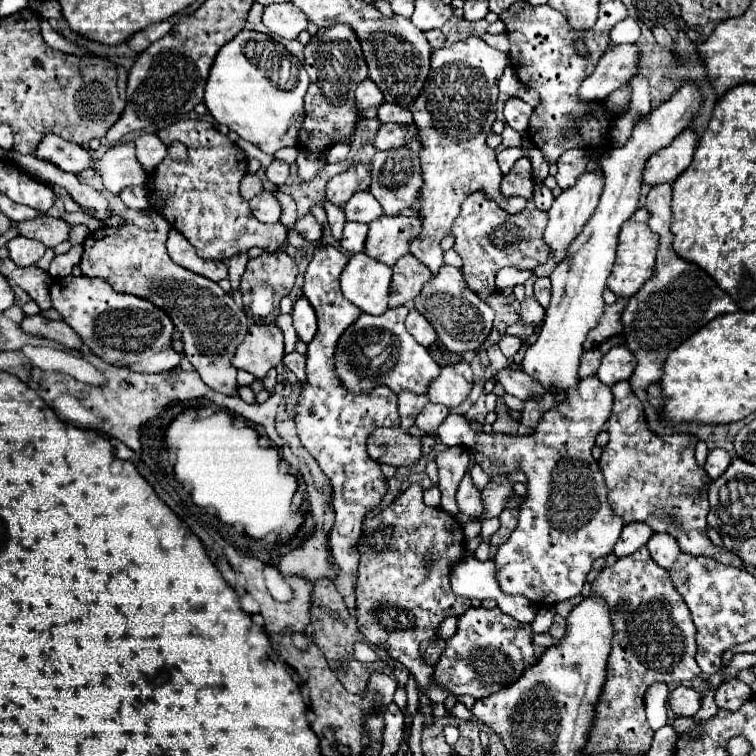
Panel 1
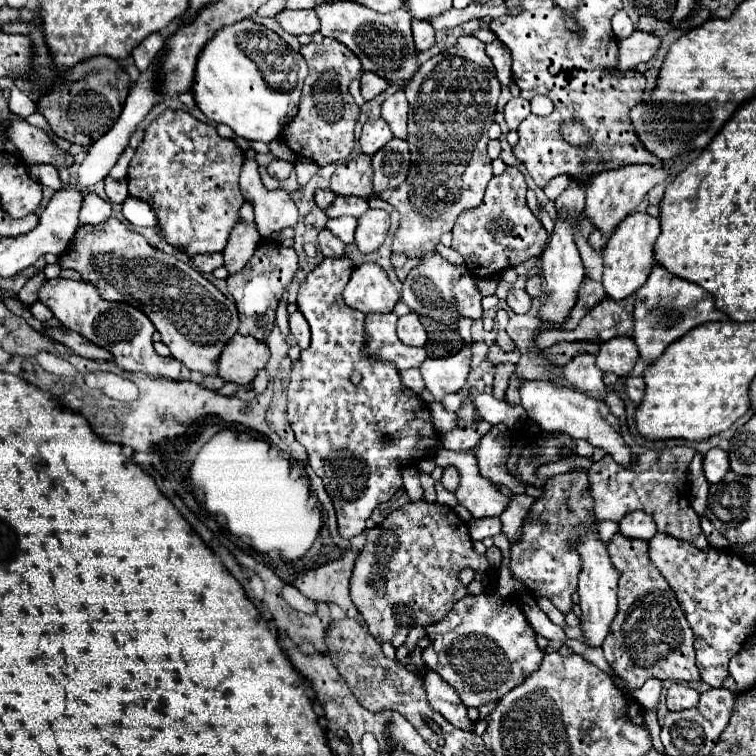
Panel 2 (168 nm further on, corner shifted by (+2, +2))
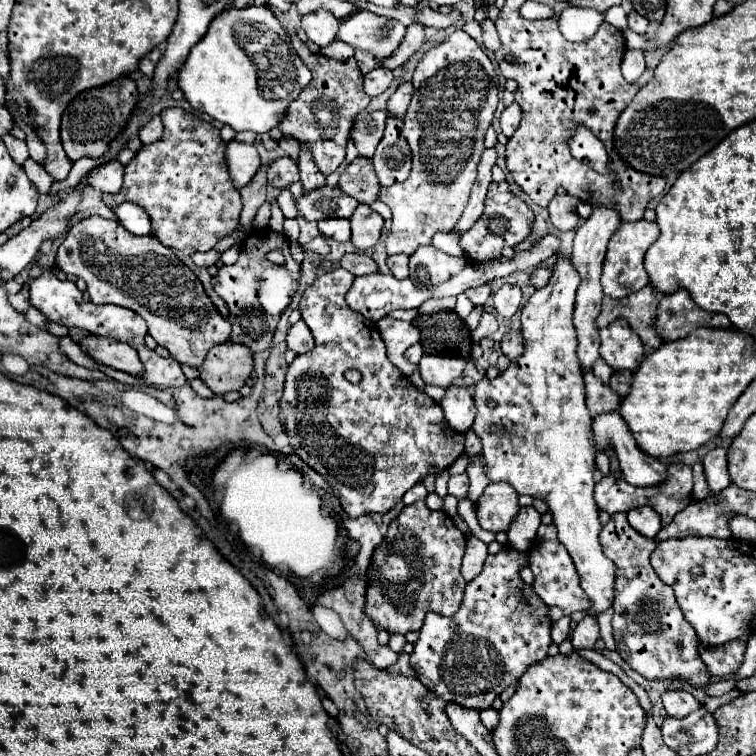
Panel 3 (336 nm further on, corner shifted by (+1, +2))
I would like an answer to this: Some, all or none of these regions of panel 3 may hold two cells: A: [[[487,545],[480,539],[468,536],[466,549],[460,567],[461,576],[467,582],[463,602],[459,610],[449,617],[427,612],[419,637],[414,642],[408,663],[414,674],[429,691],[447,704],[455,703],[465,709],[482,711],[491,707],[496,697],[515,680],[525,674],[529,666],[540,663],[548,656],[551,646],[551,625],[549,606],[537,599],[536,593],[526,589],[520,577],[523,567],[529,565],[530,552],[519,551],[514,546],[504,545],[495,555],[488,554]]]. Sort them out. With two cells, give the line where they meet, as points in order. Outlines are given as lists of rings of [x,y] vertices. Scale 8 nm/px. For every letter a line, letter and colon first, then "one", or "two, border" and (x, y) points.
A: two, border (487, 553), (479, 572), (467, 582)

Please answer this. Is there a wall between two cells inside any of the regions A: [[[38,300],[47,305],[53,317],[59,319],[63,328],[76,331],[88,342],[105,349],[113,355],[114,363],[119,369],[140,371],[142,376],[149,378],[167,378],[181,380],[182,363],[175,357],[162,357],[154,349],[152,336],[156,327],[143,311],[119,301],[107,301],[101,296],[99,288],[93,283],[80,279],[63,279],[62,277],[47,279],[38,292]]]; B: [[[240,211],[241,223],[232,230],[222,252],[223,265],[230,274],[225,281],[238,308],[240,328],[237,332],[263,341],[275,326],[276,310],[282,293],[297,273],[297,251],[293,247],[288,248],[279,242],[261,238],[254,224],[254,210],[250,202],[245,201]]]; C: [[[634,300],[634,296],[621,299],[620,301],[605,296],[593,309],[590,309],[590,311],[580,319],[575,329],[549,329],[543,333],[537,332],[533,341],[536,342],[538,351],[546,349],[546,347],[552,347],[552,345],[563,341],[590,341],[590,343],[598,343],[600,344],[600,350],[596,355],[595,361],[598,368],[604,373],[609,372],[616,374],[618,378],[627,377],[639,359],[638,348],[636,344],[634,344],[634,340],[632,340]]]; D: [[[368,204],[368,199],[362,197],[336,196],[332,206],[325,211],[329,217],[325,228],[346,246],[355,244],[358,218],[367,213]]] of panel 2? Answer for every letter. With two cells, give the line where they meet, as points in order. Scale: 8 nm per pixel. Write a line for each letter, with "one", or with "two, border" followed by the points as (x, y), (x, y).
A: one
B: two, border (262, 239), (256, 245), (245, 265), (230, 275)
C: two, border (631, 337), (617, 335), (604, 340), (600, 344)
D: two, border (329, 218), (350, 215), (357, 219)

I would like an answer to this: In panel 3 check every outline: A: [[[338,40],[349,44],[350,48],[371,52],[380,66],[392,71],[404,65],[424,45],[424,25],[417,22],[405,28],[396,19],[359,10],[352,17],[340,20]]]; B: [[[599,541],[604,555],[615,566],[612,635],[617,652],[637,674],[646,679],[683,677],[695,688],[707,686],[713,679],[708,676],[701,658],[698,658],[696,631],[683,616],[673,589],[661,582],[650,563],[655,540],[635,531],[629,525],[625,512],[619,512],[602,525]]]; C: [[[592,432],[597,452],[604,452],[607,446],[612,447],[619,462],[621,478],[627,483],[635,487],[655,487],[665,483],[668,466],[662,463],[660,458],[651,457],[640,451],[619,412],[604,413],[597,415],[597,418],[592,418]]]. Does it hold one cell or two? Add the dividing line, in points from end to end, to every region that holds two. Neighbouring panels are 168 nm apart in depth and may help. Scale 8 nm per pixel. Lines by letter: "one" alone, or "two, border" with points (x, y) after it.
A: two, border (406, 28), (394, 51), (379, 62)
B: one
C: one

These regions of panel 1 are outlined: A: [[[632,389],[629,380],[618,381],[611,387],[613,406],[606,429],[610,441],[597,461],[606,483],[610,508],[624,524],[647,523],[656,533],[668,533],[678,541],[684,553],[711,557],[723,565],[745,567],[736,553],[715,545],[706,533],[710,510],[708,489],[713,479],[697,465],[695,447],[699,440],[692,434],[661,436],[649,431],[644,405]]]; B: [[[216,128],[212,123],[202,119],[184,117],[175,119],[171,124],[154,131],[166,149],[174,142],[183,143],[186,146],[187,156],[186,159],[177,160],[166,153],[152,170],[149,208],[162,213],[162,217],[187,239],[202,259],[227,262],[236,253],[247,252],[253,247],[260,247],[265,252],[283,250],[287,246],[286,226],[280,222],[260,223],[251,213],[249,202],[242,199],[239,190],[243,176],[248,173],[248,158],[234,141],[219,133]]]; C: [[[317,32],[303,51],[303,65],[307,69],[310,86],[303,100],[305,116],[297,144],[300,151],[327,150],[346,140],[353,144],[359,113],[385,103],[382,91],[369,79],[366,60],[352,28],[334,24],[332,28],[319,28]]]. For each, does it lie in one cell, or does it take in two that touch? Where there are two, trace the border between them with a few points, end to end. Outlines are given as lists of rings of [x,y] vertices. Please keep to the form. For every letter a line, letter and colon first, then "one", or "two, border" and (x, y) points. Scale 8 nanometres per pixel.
A: one
B: one
C: two, border (368, 78), (364, 78), (354, 89), (354, 102), (361, 111)

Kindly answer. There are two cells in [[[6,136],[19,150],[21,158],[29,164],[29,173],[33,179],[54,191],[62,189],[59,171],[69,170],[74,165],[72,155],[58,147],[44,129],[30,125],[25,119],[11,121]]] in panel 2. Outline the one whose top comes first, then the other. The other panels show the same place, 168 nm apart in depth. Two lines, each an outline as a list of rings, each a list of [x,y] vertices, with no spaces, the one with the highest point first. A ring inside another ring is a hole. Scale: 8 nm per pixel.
[[[25,119],[11,121],[6,129],[6,136],[27,164],[48,164],[54,166],[57,171],[69,170],[74,165],[72,155],[58,147],[44,129],[30,125]]]
[[[29,164],[29,173],[33,179],[49,189],[59,191],[62,189],[62,182],[59,179],[59,171],[54,166],[44,165],[31,165]]]

